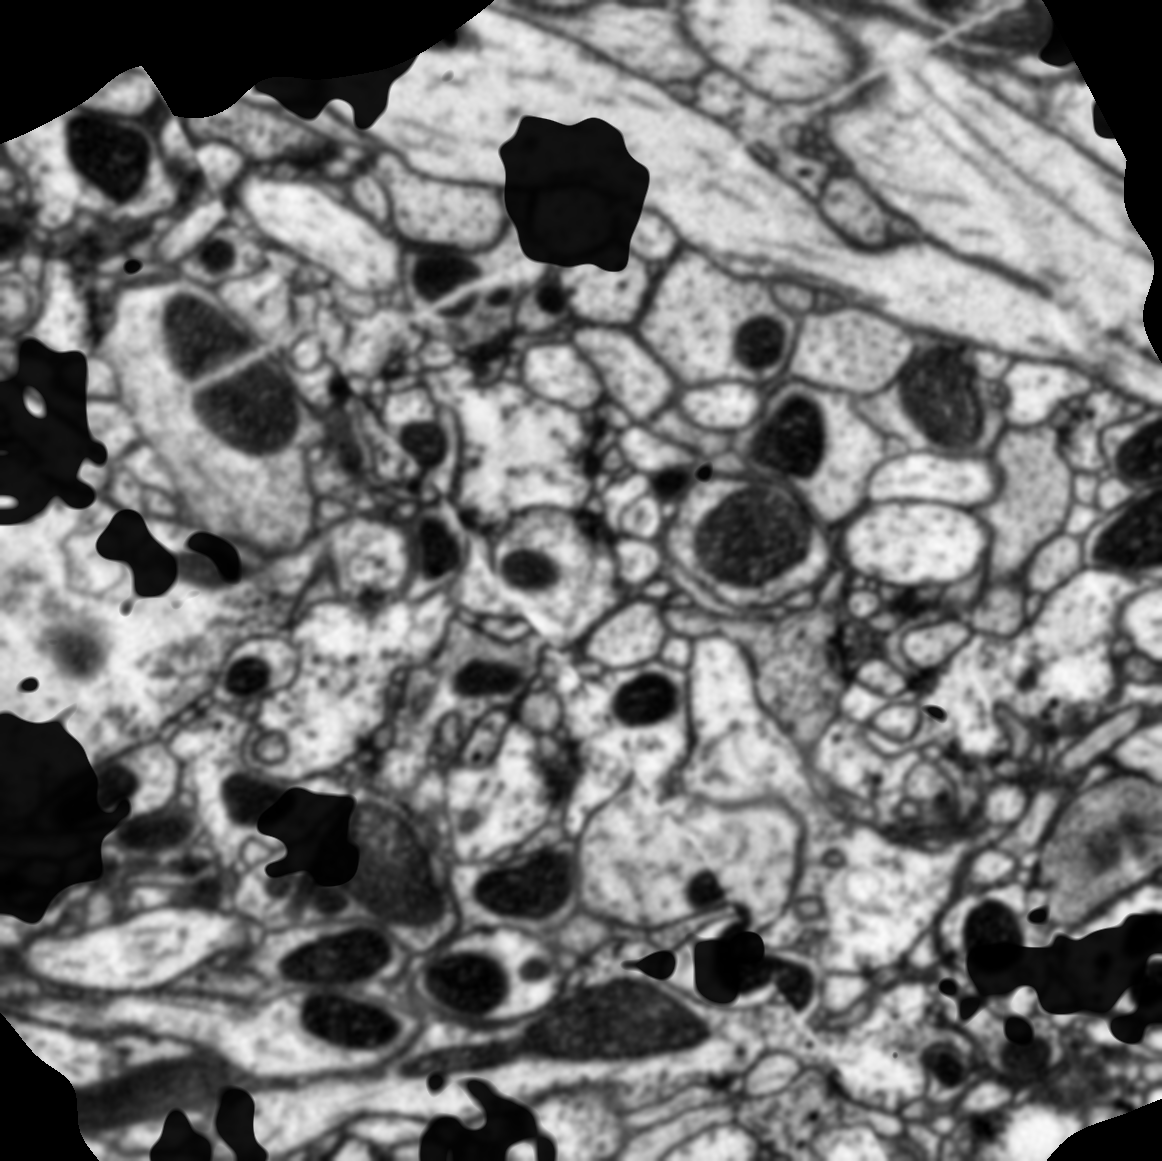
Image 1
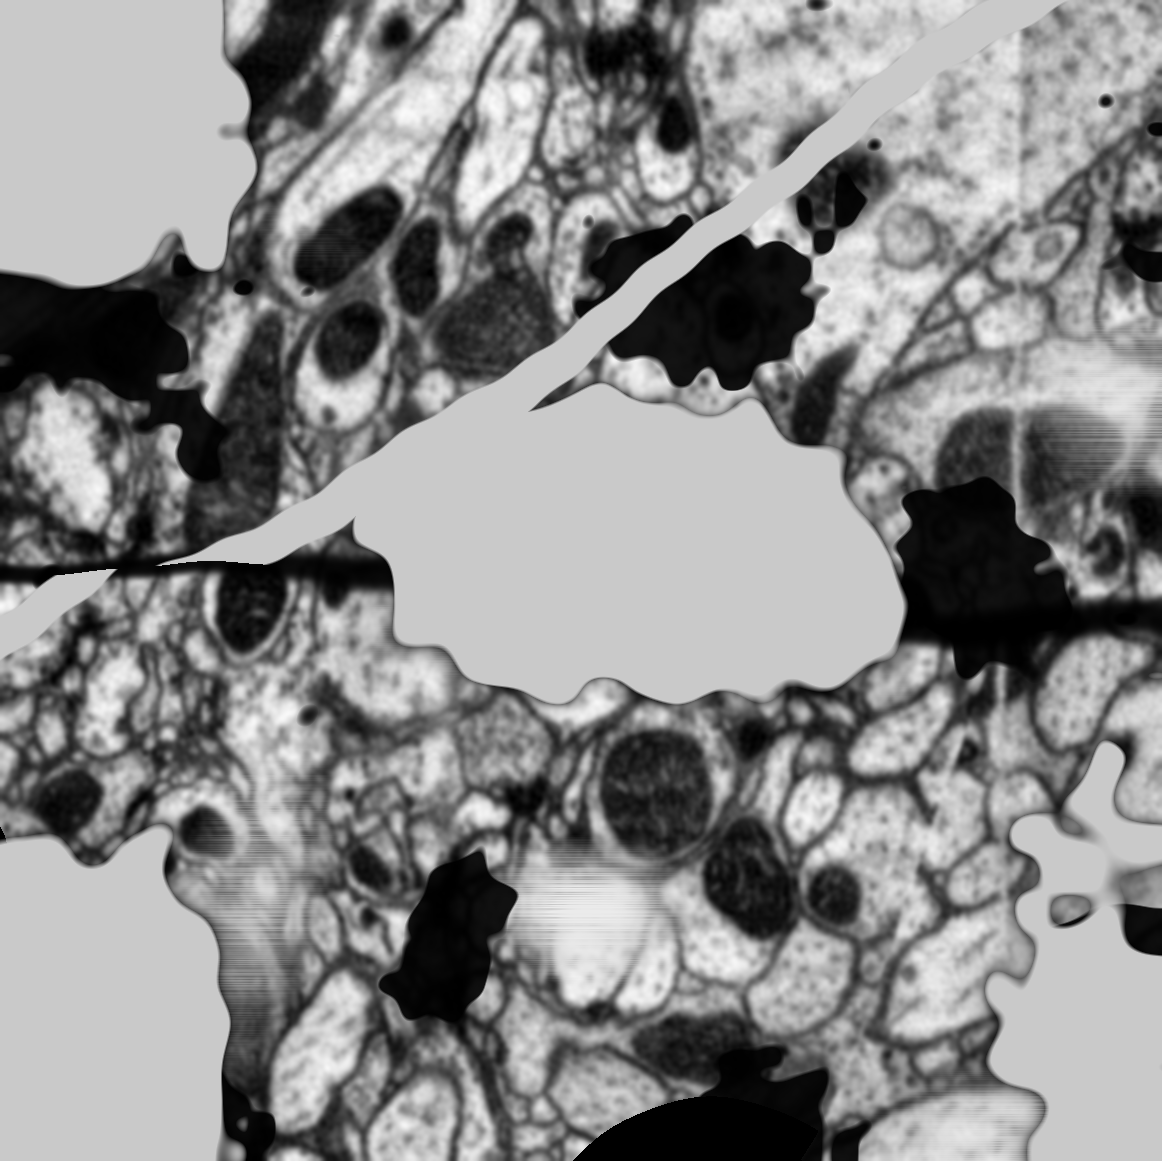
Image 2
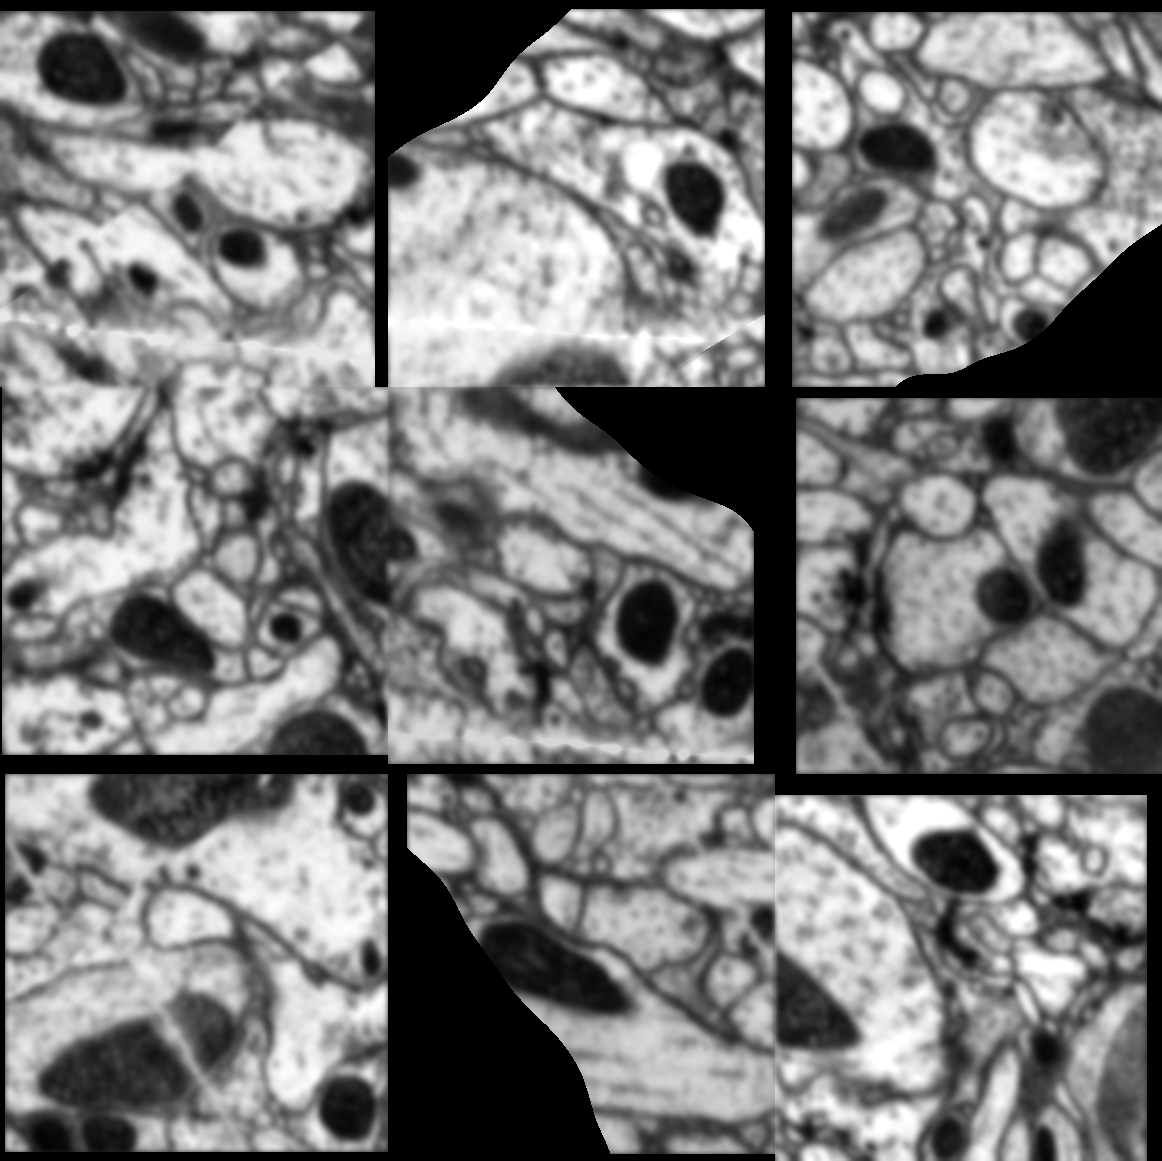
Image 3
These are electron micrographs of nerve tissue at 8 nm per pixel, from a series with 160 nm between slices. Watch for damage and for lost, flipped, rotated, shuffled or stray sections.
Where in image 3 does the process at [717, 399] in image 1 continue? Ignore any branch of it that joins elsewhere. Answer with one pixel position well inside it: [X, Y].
[944, 504]

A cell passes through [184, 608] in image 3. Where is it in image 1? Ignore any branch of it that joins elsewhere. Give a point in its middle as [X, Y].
[629, 639]

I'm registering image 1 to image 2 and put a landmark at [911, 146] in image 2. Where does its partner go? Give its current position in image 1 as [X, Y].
[18, 600]

